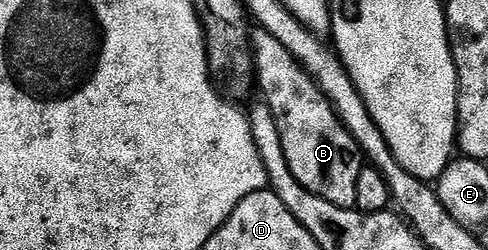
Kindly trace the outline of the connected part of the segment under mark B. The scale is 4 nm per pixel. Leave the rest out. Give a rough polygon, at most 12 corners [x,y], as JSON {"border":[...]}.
{"border":[[254,47],[290,173],[355,208],[366,159],[291,51]]}

